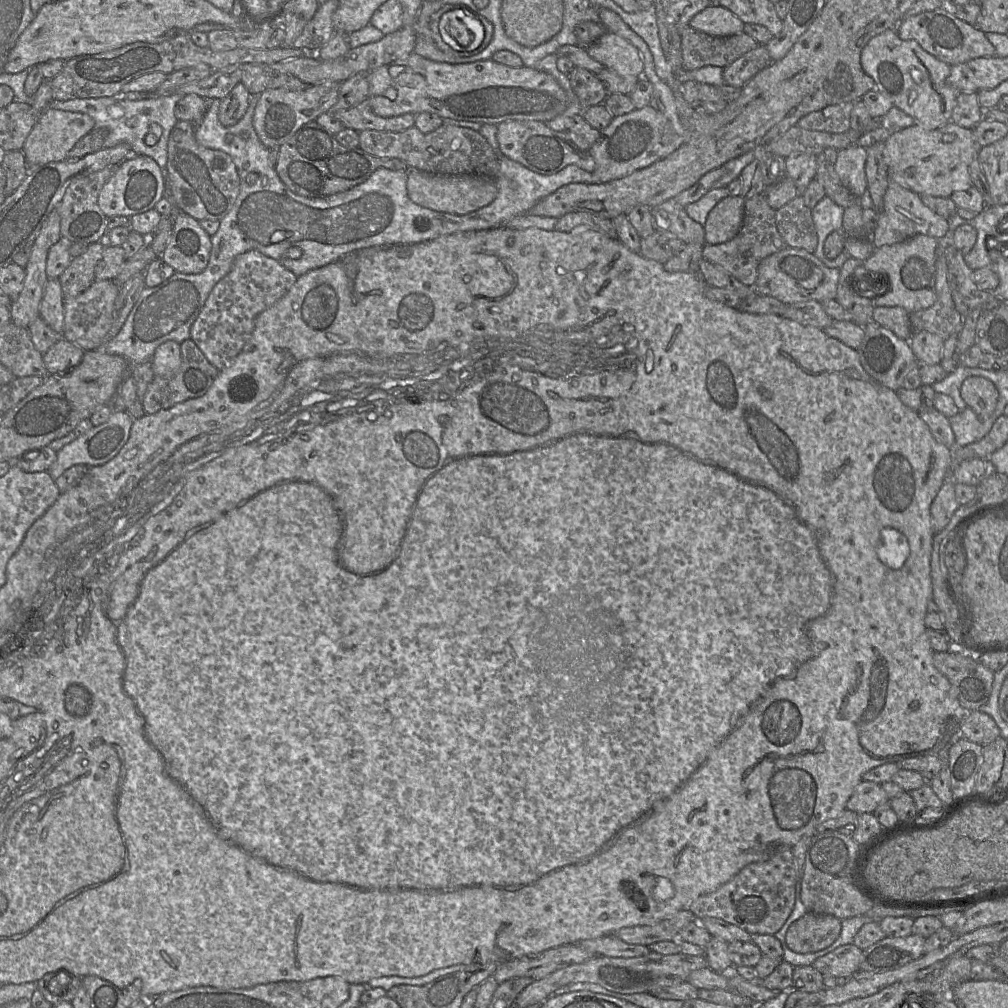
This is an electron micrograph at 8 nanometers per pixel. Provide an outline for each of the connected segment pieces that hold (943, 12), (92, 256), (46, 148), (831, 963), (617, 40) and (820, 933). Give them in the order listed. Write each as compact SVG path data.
M945 5L933 11L905 16L895 31L901 39L917 41L924 50L950 66L975 58L996 56L995 47L985 33L956 17Z
M106 234L100 242L88 245L83 254L72 258L68 268L58 278L64 299L78 296L95 282L95 266L103 257L104 247L109 244Z
M47 108L40 114L22 148L27 164L43 165L66 160L75 144L94 128L95 122L87 114Z
M853 943L843 945L816 959L812 966L822 975L839 977L853 974L860 969L862 952Z
M605 33L585 48L593 59L619 75L643 76L644 63L638 49L614 33Z
M807 912L790 925L785 942L796 953L814 953L831 946L840 932L840 919L828 914Z

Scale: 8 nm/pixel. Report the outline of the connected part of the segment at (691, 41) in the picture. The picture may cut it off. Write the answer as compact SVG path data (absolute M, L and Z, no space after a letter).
M684 27L680 31L682 68L692 71L704 66L724 68L745 53L757 48L759 43L742 32L731 36L712 36Z

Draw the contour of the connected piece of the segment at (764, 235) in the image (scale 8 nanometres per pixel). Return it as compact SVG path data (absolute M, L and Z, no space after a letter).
M765 194L745 200L745 214L739 233L721 244L704 244L703 259L719 265L743 284L754 287L758 266L766 257L787 248L788 245L776 226L776 210L767 202Z

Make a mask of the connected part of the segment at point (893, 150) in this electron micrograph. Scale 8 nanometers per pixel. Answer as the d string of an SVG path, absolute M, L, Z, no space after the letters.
M952 121L944 126L927 130L918 123L898 129L885 141L884 161L889 181L920 195L950 198L954 192L972 187L969 166L980 149L974 129L960 127Z

